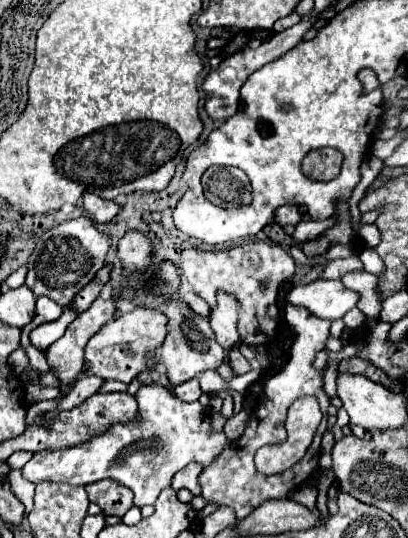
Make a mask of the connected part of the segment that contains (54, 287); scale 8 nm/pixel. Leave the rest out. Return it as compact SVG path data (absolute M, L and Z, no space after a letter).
M81 216L67 220L59 226L45 230L39 236L37 246L29 256L29 264L27 264L29 272L25 284L31 288L35 296L47 296L55 300L59 306L67 306L71 304L75 294L81 288L85 288L103 268L107 250L109 250L109 236L99 232L89 218Z

